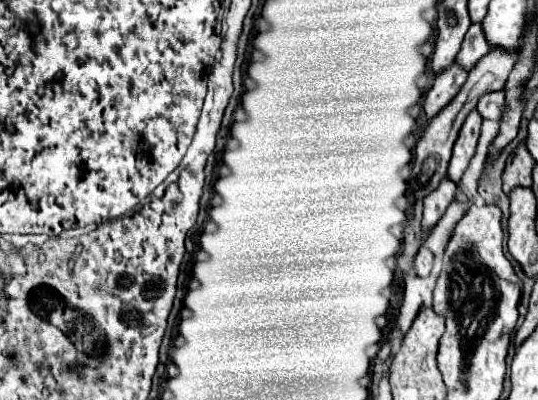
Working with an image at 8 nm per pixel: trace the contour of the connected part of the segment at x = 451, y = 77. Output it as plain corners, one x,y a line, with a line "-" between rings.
453,61
449,67
445,67
443,71
439,71
435,75
435,83
427,91
425,103
423,103
427,119
437,115
457,95
457,91
465,83
465,79
467,79
467,71
457,61

